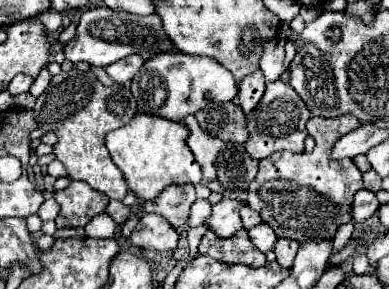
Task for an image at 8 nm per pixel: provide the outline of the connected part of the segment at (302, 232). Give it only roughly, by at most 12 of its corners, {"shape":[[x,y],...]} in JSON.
{"shape":[[353,114],[311,118],[311,154],[259,162],[247,204],[279,238],[333,240],[363,174],[329,158]]}

